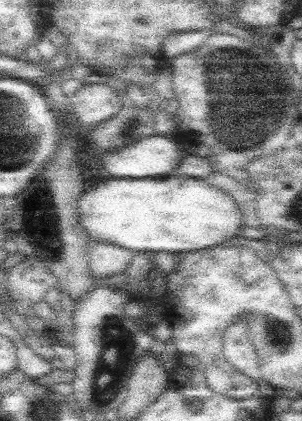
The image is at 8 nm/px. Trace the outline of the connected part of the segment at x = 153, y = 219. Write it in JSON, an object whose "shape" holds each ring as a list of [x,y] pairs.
{"shape":[[[170,177],[170,179],[108,179],[104,183],[98,183],[94,187],[86,188],[86,191],[82,193],[82,196],[78,198],[76,202],[76,211],[78,211],[78,223],[88,231],[89,241],[114,243],[116,246],[130,249],[134,253],[140,252],[170,252],[176,254],[198,252],[206,250],[207,248],[214,246],[224,246],[224,242],[231,240],[233,237],[240,235],[240,229],[246,225],[244,223],[244,215],[242,211],[238,209],[238,205],[234,203],[234,199],[227,195],[222,189],[215,187],[209,179],[194,178],[194,177]]]}

